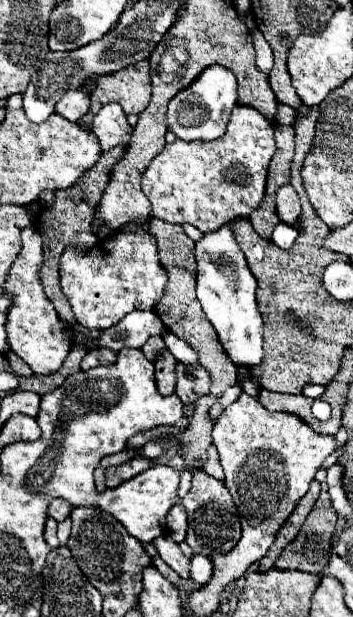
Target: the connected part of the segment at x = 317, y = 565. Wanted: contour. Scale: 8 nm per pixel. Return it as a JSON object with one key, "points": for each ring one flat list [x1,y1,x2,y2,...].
{"points":[[321,492,311,514,307,516,301,532,297,534,297,538,283,550,283,554,277,558,275,562,275,568,277,570,303,570,303,572,311,572,311,574,321,574,327,564,329,564,329,540,335,532,335,524,337,524,337,514,331,506,331,500,329,500,329,494,327,492]]}

